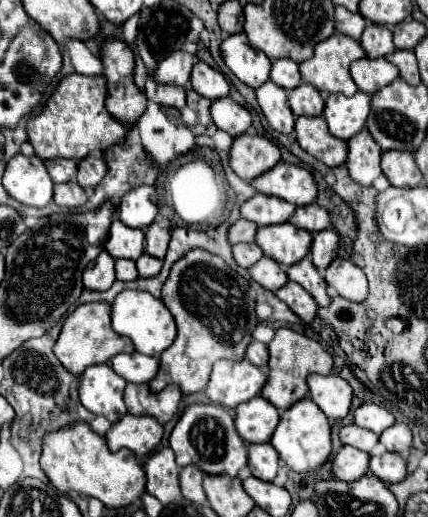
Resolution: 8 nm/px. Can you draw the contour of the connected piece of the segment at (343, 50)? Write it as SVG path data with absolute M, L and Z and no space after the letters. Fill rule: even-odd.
M335 31L335 35L331 35L329 39L325 39L323 43L315 45L313 57L303 61L299 65L301 71L301 79L305 83L311 83L313 87L317 87L321 93L343 93L343 95L355 95L357 93L357 85L349 75L349 65L357 59L365 57L365 49L361 47L359 41Z

